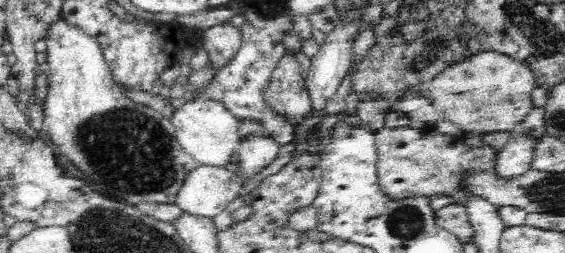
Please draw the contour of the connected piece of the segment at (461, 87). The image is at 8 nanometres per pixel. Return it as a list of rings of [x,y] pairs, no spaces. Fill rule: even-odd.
[[[485,51],[465,59],[460,64],[450,66],[431,81],[431,87],[440,87],[442,93],[446,93],[448,96],[474,91],[480,87],[490,87],[490,85],[494,85],[494,87],[502,85],[502,91],[507,91],[506,95],[512,95],[512,97],[514,95],[531,95],[530,91],[534,91],[537,86],[535,75],[529,67],[514,61],[507,55]]]

